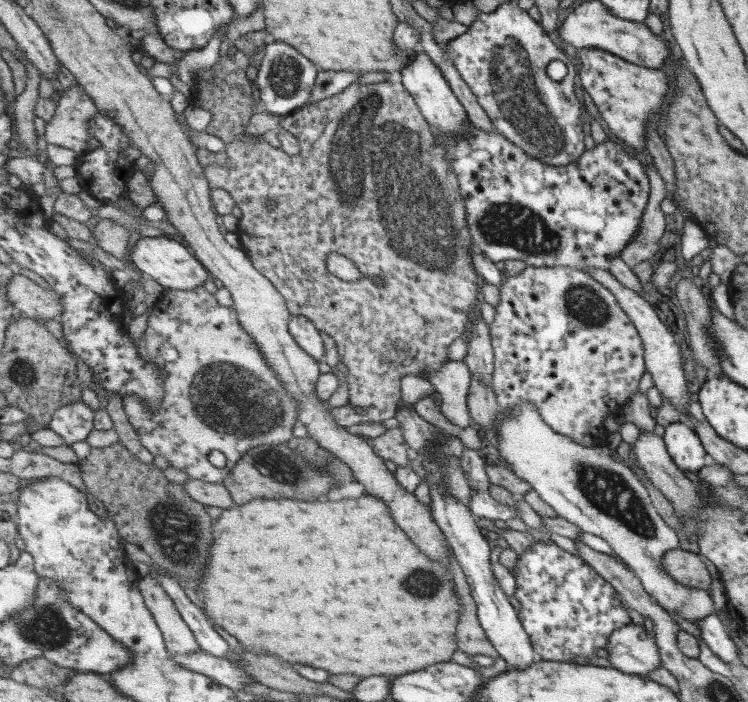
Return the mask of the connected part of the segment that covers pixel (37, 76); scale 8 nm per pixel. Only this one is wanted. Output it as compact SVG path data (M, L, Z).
M19 49L19 54L28 71L29 81L27 88L23 90L23 94L18 95L18 100L13 106L17 140L31 152L30 156L38 160L43 158L37 145L38 133L36 132L36 106L40 100L39 82L42 77L38 68L35 68L33 62L25 56L25 52Z

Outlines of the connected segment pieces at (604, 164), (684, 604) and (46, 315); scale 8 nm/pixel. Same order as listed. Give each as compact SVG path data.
M469 120L467 131L469 138L445 138L436 133L435 136L437 143L447 149L453 171L459 177L473 242L493 262L523 260L538 267L609 269L609 258L622 256L623 249L639 233L652 186L641 162L618 144L607 139L593 150L585 150L576 163L559 167L537 160L497 130L485 132Z
M533 402L519 404L511 410L511 415L505 419L500 416L498 425L499 446L501 457L509 462L511 468L520 478L527 480L540 498L551 506L559 516L569 519L573 524L581 527L585 532L591 532L606 541L609 541L616 555L642 580L645 590L661 604L667 612L677 614L679 618L695 624L697 620L713 614L713 602L705 589L694 589L677 583L671 575L665 573L662 560L667 552L677 549L675 532L665 526L665 522L657 516L657 508L649 498L649 490L637 478L631 467L611 458L611 448L597 446L592 448L581 447L570 437L558 434L540 416L539 408Z
M16 274L9 284L9 299L20 311L23 317L40 320L59 319L65 305L63 297L53 287L43 288L31 278Z

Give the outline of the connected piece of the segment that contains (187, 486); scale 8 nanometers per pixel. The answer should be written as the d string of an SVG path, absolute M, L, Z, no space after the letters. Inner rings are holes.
M188 479L184 483L184 490L193 500L205 506L228 509L236 504L231 492L223 483L207 483L203 480Z

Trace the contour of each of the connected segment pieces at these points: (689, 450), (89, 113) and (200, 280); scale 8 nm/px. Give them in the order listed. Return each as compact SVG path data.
M686 422L667 424L661 438L669 459L682 473L697 472L705 464L703 442Z
M76 83L58 93L57 112L46 126L47 142L75 150L80 156L91 151L89 124L99 109L93 98Z
M169 236L140 238L132 249L132 262L162 287L179 291L195 290L210 280L207 268L181 242Z

